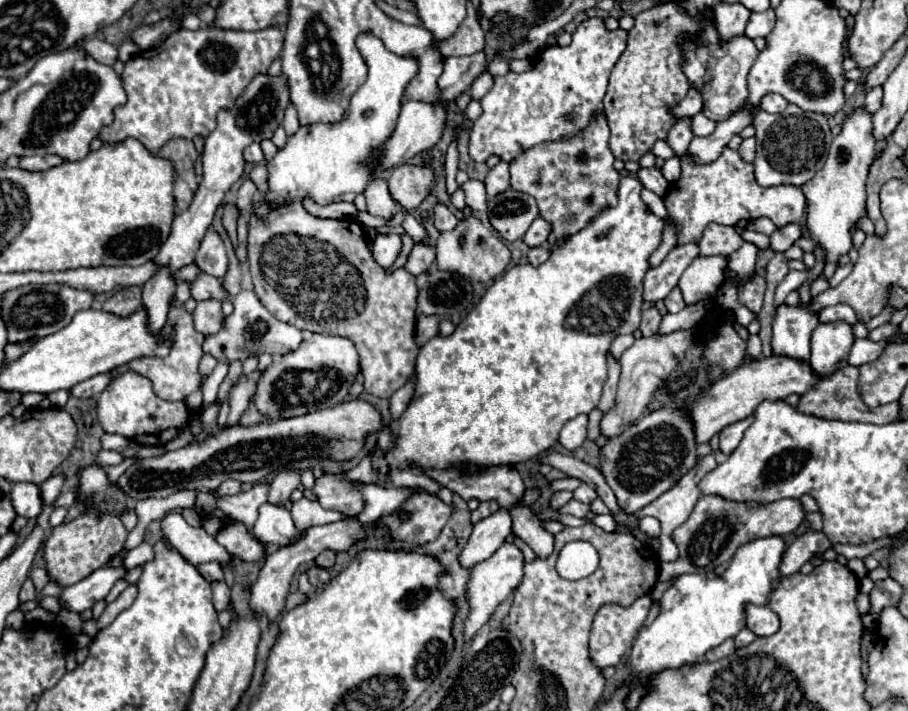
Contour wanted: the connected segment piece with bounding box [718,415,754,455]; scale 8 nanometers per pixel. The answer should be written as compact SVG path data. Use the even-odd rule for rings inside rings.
M750 415L746 419L742 419L742 421L736 421L736 423L728 425L728 427L724 427L724 431L718 433L718 437L720 437L720 449L722 449L724 455L730 455L738 447L738 443L742 441L746 429L752 425L752 421L754 421L754 417Z

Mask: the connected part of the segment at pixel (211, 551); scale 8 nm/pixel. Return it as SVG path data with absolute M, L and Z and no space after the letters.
M174 511L168 513L160 521L160 527L162 527L164 537L168 537L168 541L192 565L198 565L198 563L204 563L204 561L226 563L226 561L232 559L228 555L228 551L222 545L216 543L214 537L210 537L202 527L200 529L190 527L180 513L174 513Z

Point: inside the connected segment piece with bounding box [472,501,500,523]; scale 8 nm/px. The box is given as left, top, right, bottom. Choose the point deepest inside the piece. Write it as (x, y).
(486, 508)

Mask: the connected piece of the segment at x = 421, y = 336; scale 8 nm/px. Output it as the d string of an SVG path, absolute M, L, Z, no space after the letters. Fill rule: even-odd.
M418 317L416 333L414 333L414 343L418 347L430 341L434 335L438 335L438 321L440 317Z

